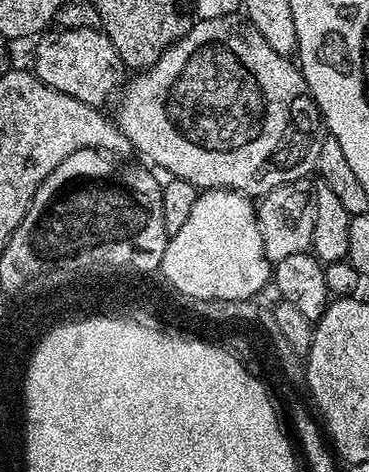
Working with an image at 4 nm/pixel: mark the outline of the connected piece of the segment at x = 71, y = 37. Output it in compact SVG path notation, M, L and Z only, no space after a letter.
M50 28L44 31L36 39L36 42L37 47L33 50L31 70L39 80L43 80L43 84L47 84L83 104L98 108L104 107L104 102L117 89L117 93L122 89L123 81L121 82L121 77L127 74L127 67L121 63L119 52L115 52L115 44L111 44L111 40L100 29L71 28L70 30L62 30L60 28Z

